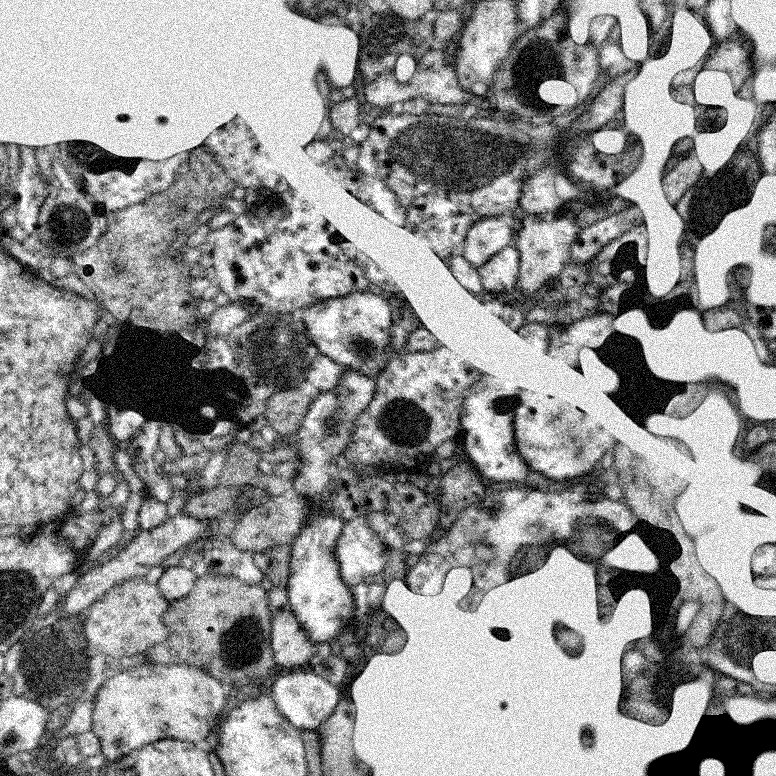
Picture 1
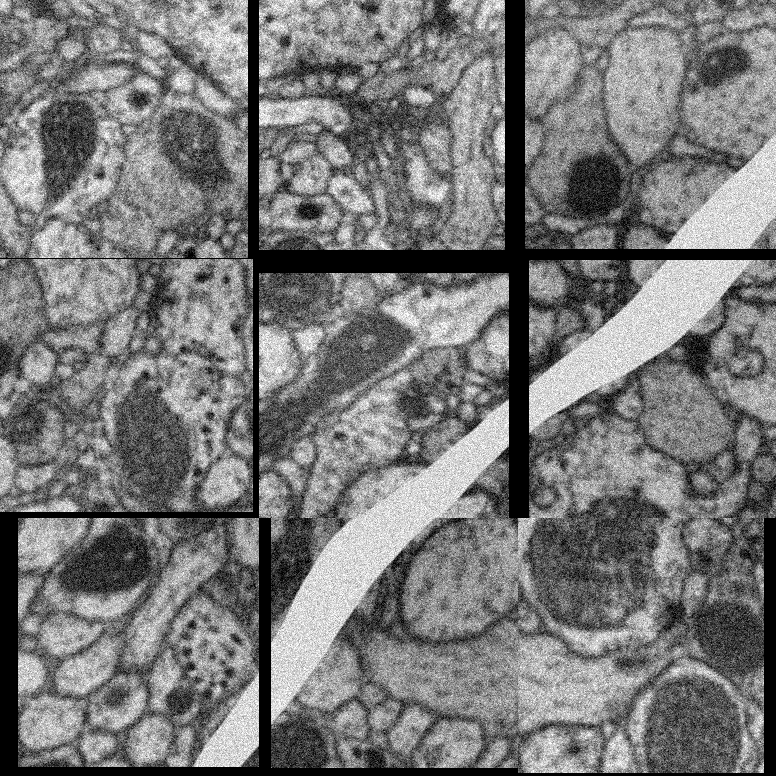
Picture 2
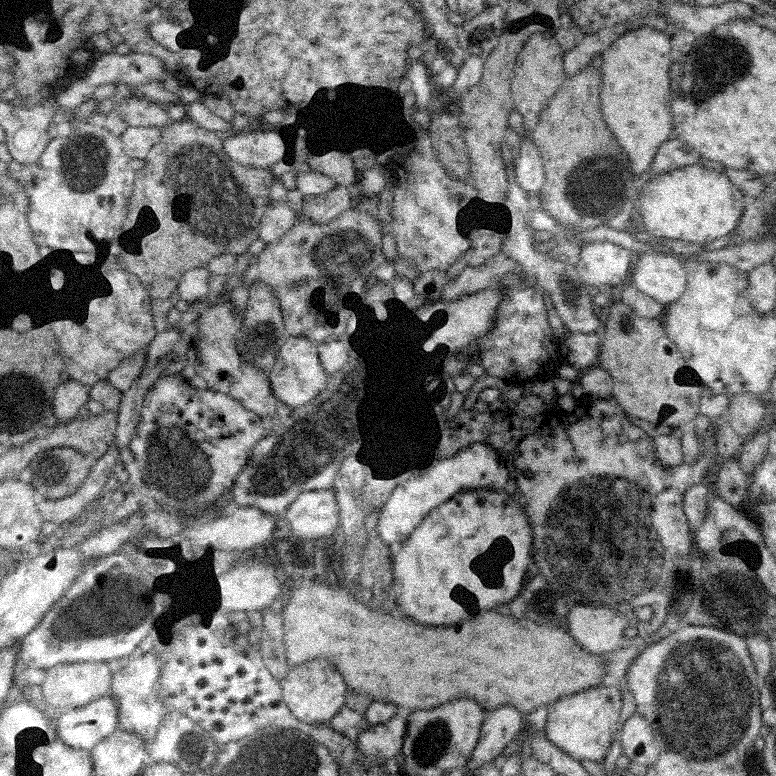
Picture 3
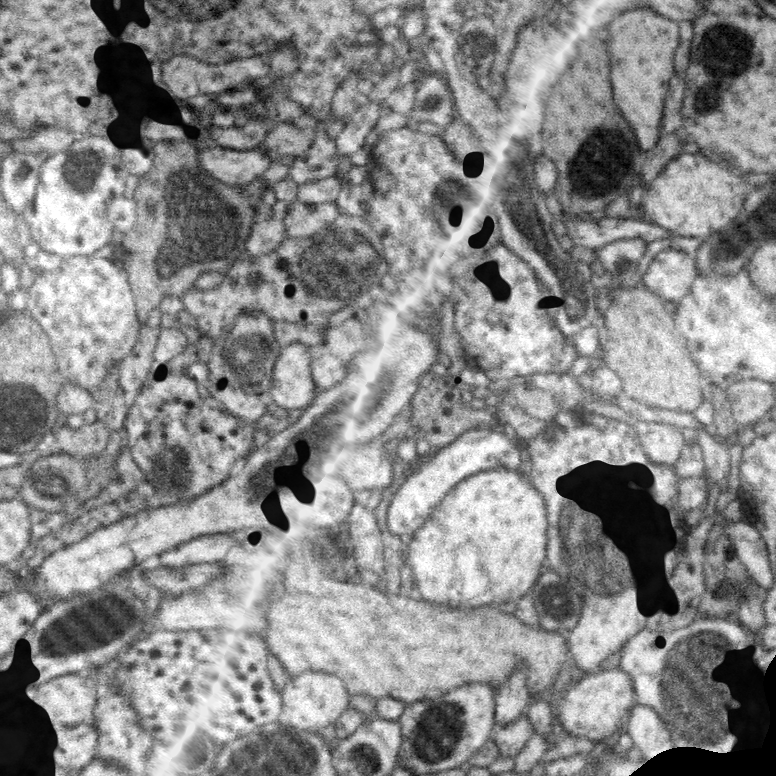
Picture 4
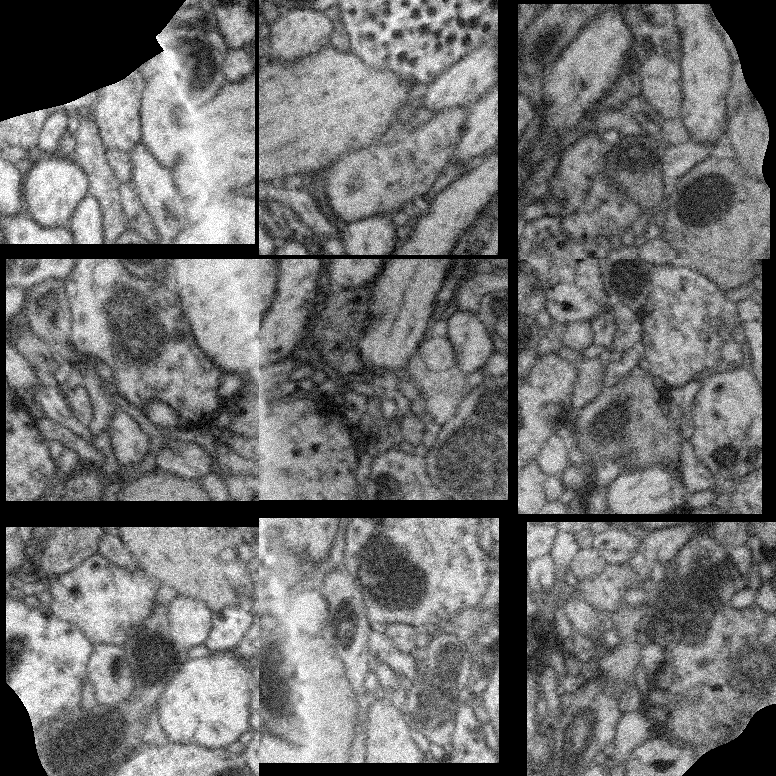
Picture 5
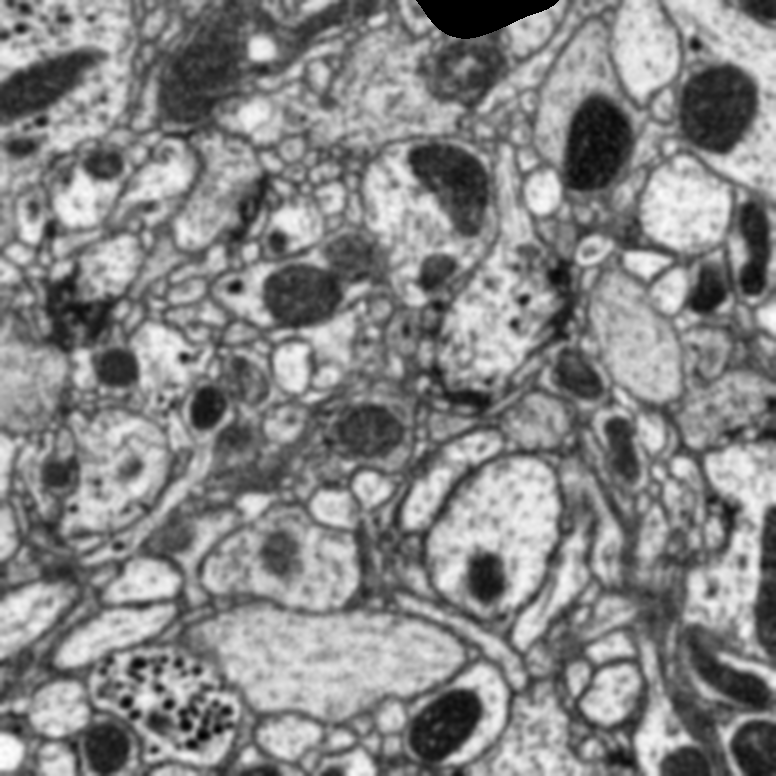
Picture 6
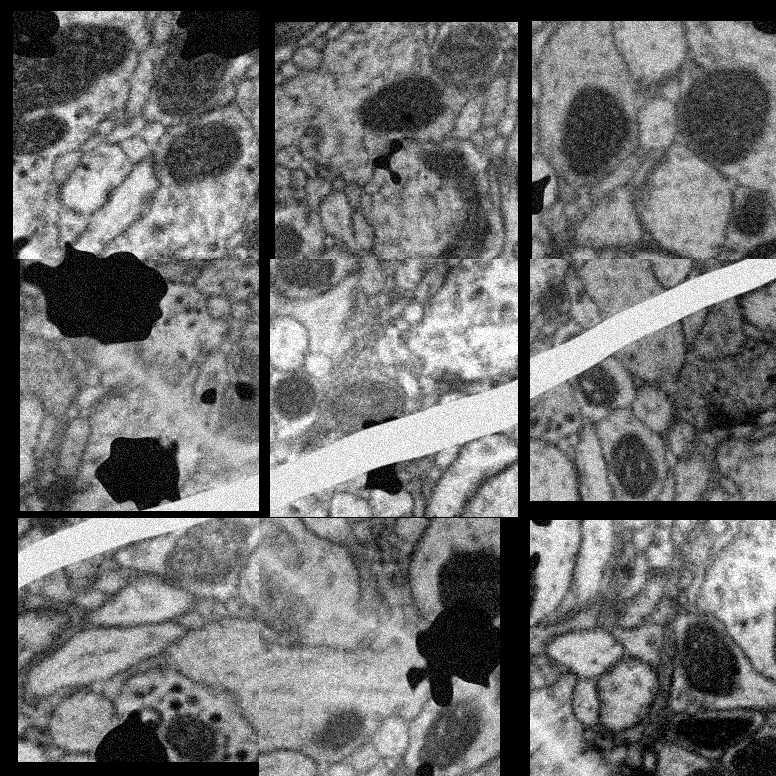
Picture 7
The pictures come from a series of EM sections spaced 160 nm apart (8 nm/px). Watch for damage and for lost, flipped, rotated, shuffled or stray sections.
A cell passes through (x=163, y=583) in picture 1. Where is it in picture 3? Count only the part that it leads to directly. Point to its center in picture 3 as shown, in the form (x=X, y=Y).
(x=530, y=170)

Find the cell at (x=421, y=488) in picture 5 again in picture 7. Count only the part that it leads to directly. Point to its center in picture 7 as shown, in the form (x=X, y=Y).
(x=432, y=214)

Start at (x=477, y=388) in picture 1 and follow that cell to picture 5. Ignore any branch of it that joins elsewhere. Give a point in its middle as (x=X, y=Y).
(x=280, y=332)

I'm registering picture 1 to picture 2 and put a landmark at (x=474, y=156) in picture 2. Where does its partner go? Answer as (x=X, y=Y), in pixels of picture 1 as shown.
(x=192, y=551)

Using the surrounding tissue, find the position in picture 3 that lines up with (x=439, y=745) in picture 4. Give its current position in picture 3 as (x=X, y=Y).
(x=434, y=753)

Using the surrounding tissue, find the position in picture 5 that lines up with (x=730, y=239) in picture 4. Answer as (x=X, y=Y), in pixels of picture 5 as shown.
(x=154, y=680)

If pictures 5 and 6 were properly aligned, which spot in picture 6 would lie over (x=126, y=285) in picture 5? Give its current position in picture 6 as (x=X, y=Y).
(x=589, y=591)

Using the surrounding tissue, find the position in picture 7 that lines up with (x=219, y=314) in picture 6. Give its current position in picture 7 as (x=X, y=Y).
(x=225, y=286)

